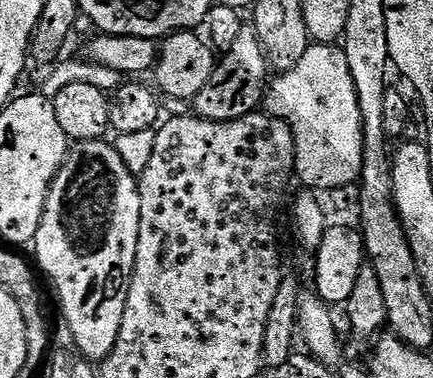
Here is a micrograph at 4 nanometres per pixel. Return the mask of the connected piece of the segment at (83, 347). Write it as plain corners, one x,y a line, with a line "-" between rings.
102,138
87,140
77,145
78,152
76,148
67,155
62,169
50,184
50,193
37,217
40,230
32,232
33,259
39,269
50,268
49,274
45,276
46,280
54,276
50,284
58,280
53,291
62,288
62,294
56,298
56,304
61,307
61,319
70,316
70,323
65,327
74,336
75,349
90,362
105,360
116,346
120,322
124,322
124,306
130,289
130,278
134,274
142,217
139,177
130,172
117,147
113,143
105,142

